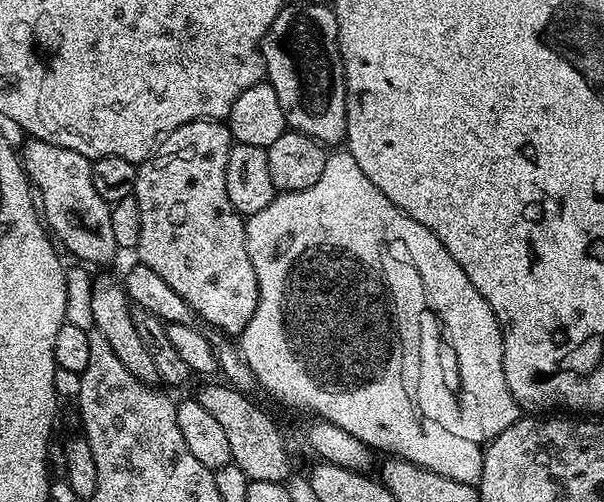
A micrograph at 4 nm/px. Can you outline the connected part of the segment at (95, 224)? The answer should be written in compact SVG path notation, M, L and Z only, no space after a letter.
M30 138L22 145L21 159L28 179L41 190L41 212L56 241L85 262L109 263L119 249L113 235L110 203L101 198L93 187L92 161L63 146L53 146L52 143Z

